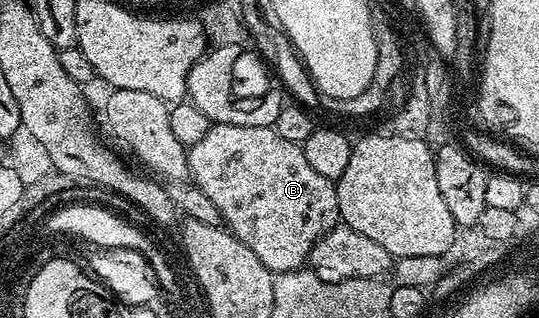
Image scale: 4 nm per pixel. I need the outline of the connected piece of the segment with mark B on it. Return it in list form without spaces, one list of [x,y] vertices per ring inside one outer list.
[[[212,124],[211,130],[201,139],[199,148],[199,178],[194,184],[203,184],[217,211],[221,211],[223,224],[231,234],[249,247],[265,269],[272,274],[293,273],[307,265],[307,256],[335,225],[340,224],[339,200],[336,182],[313,171],[305,159],[302,145],[289,143],[273,127],[237,127]]]

